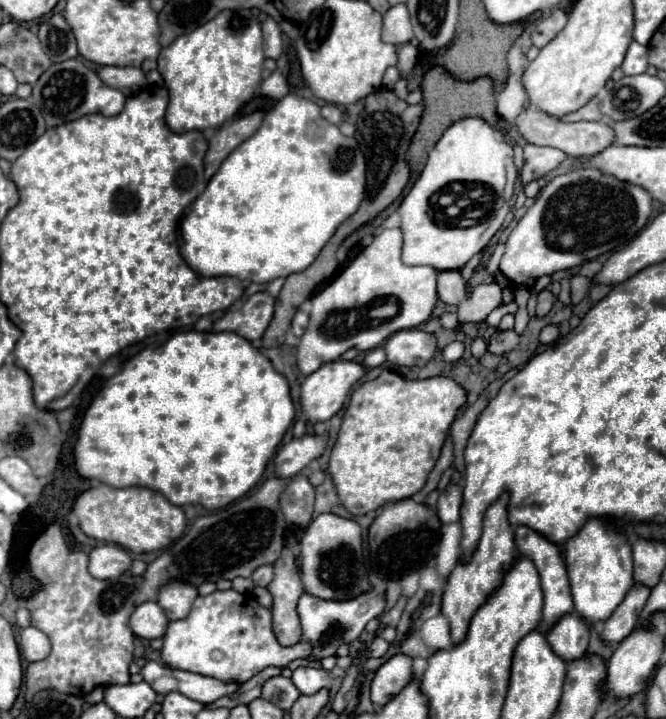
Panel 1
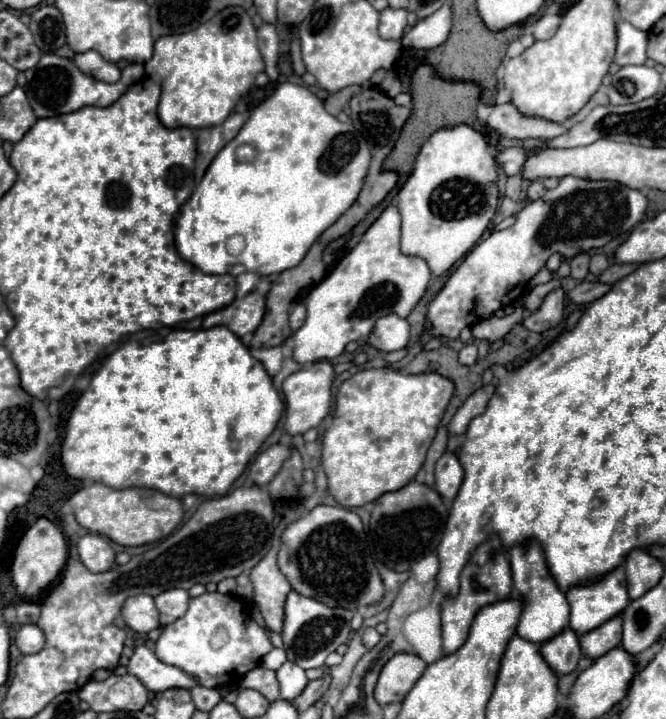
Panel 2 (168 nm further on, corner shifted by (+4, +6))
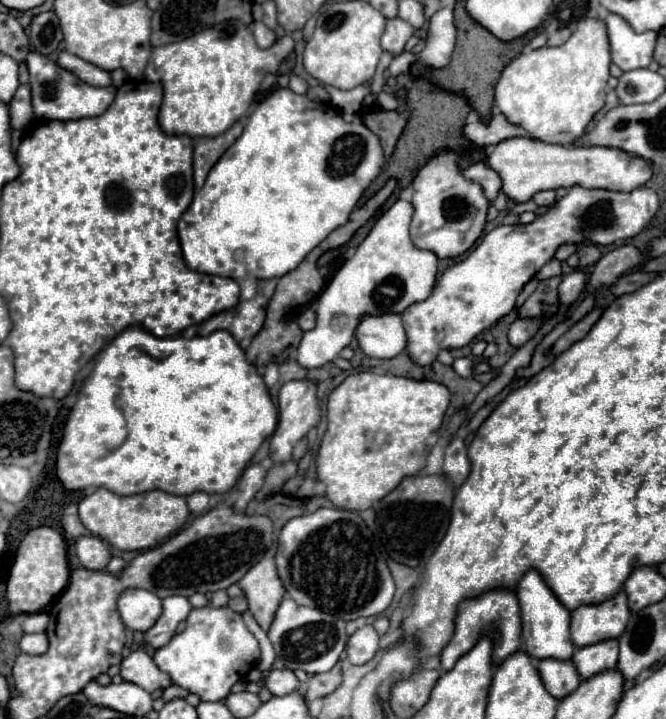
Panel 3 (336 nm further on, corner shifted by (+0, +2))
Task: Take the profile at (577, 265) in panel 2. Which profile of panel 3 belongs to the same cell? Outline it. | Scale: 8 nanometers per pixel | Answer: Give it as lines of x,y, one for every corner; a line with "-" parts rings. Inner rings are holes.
586,245
586,247
582,247
580,251
578,251
578,255
580,255
580,267
584,269
584,267
590,267
590,265
596,265
598,261
600,261
600,257
602,257
602,253
600,253
600,249
596,247
596,245

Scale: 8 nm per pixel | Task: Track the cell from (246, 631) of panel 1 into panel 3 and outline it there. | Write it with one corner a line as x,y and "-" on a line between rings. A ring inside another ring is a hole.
206,605
202,609
192,609
186,619
186,629
174,635
168,645
160,647
154,653
156,665
172,677
172,683
198,695
202,701
222,701
230,693
232,685
248,675
248,667
252,667
258,661
258,657
260,657
258,641
244,625
242,615
232,611
230,607
212,607
212,605

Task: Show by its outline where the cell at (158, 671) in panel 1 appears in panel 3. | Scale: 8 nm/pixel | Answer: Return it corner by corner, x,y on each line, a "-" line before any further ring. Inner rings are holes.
136,649
130,653
130,657
122,659
120,663
120,675
124,681
140,685
144,691
152,693
156,689
166,689
172,685
172,679
168,673
164,673
152,659
152,655
144,649

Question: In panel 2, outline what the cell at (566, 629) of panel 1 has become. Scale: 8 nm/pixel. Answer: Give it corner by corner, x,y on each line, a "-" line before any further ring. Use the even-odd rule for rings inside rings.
564,629
560,635
540,645
540,655
556,675
572,673
582,657
578,635
572,633
572,629

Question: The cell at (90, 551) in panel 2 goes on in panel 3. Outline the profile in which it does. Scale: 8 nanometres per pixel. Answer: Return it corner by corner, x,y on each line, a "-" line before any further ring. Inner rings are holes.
94,535
76,539
76,555
78,555
82,567
92,569
92,571
106,569
108,561
112,557
108,545
100,537
94,537

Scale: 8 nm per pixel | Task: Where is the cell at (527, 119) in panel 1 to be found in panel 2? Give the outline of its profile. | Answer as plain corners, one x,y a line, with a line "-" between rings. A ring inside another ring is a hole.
512,103
494,105
486,125
496,131
500,137
508,139
554,139
566,131
564,125
538,119
538,117
524,117

